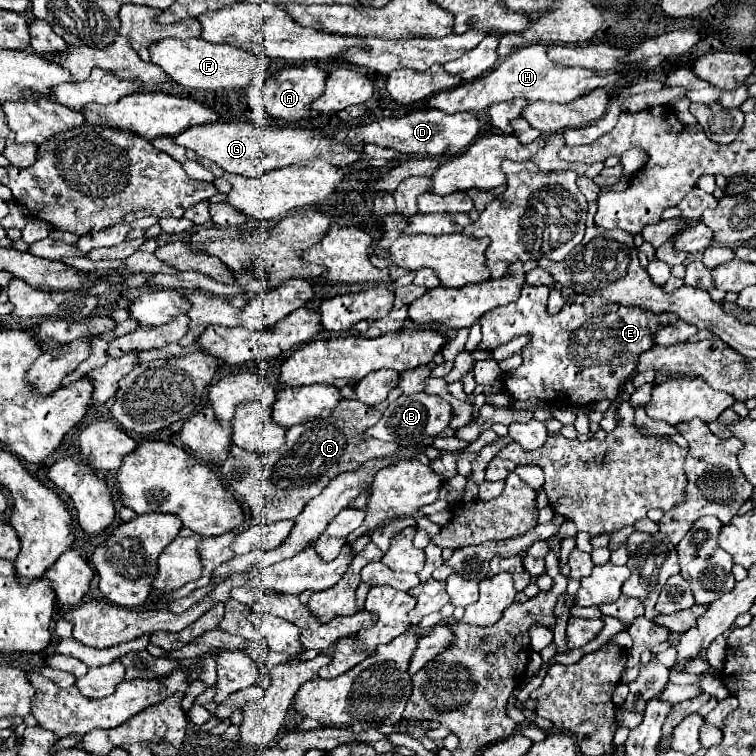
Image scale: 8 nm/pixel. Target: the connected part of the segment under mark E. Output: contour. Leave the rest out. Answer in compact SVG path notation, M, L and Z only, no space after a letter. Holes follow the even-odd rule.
M523 284L515 302L495 308L481 318L481 350L495 348L523 334L531 336L529 344L521 350L521 366L505 374L505 390L515 400L539 398L571 406L615 400L619 384L633 374L639 355L653 346L651 334L669 324L667 312L661 312L665 314L661 318L661 314L601 300L599 296L589 296L583 304L565 302L563 310L553 316L547 312L547 302L547 286ZM605 368L617 368L621 372L605 372Z

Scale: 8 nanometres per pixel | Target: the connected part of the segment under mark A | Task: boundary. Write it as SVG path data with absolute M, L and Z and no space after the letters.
M303 64L303 66L291 66L283 68L277 72L275 78L267 78L263 86L263 108L269 116L279 118L279 120L301 120L309 116L311 102L319 98L325 90L325 80L327 72L321 66L313 64Z

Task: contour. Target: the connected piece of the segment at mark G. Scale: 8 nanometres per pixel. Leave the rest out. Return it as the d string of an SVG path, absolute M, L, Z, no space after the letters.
M213 122L213 124L203 124L203 126L191 126L179 136L175 136L173 142L187 150L193 150L199 158L207 158L215 162L225 172L241 174L247 178L261 176L273 168L297 164L313 156L321 156L339 168L349 166L357 162L359 158L359 154L351 146L339 144L335 140L327 140L319 132L299 130L299 128L265 128L265 126L255 126L249 122Z

